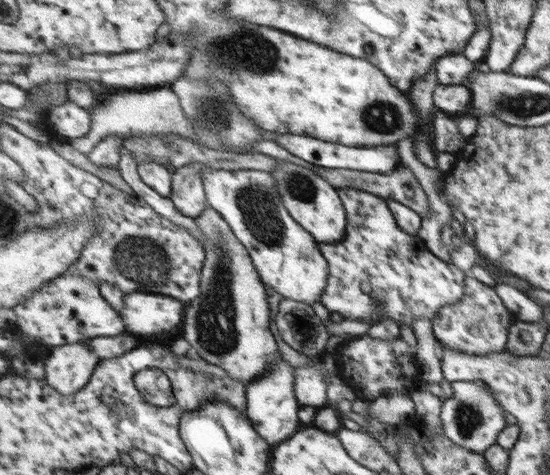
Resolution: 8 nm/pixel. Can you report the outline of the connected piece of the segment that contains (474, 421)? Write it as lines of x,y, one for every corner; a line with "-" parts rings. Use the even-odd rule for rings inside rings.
457,381
450,384
448,389
453,395
445,394
442,404
444,433
455,444
465,446
467,450
475,453
484,454
498,442
502,430
509,426
503,416
504,408
498,400
495,400
490,386
483,381

